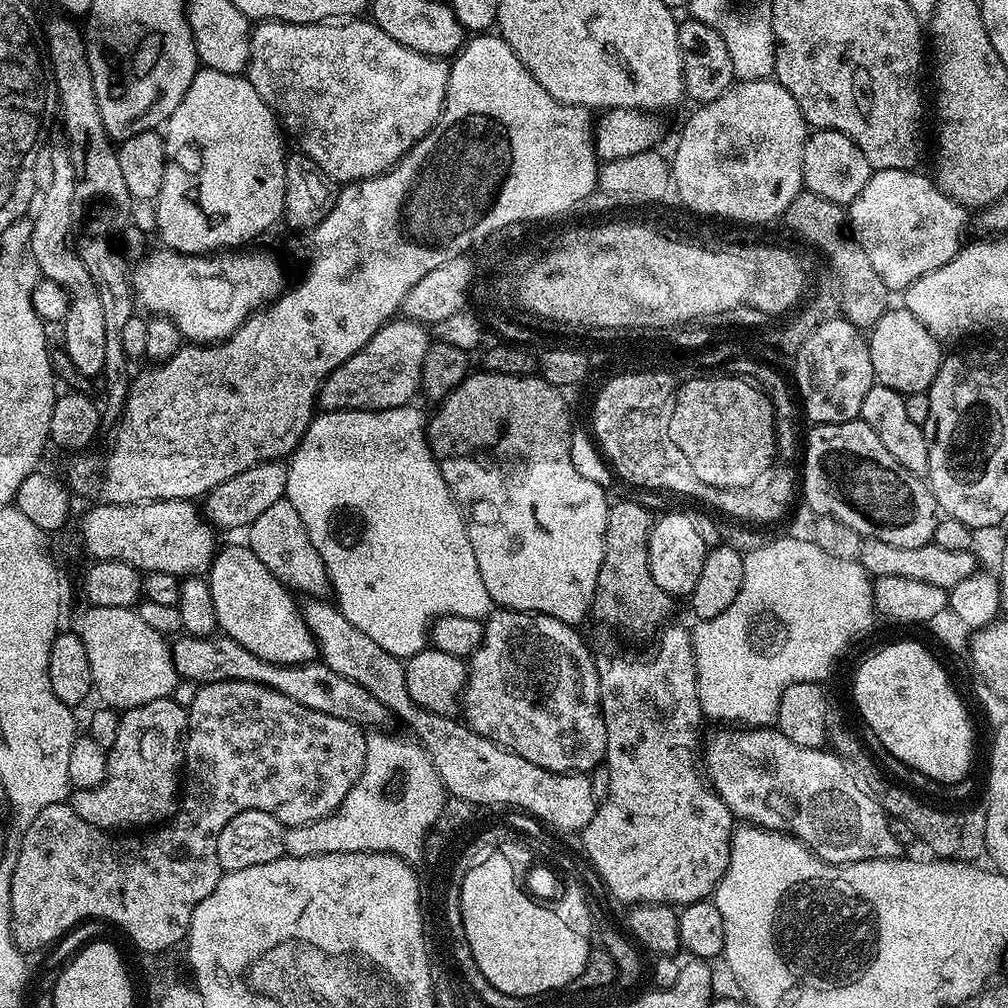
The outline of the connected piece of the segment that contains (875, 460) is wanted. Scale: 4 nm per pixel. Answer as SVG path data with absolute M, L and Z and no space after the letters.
M857 418L841 424L817 424L808 436L808 449L804 452L804 476L802 472L802 496L809 509L819 515L834 518L839 524L853 528L863 538L878 538L890 542L890 546L922 546L932 543L936 529L938 509L932 489L921 477L910 474L902 462L890 455L882 446L878 434Z

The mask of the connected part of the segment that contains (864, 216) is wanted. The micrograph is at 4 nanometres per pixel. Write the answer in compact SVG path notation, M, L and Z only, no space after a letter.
M882 168L873 171L871 178L866 182L866 186L862 186L860 194L852 200L851 204L846 208L846 220L850 225L851 235L854 237L856 243L862 246L862 250L866 250L866 254L870 258L870 266L874 266L874 270L878 270L878 278L882 278L882 282L890 290L907 290L918 278L922 278L926 274L930 274L934 270L938 270L942 266L946 266L946 262L950 262L956 253L960 251L962 247L962 239L960 235L964 232L964 215L966 215L965 209L961 205L957 204L955 200L941 192L936 187L935 183L931 179L928 180L924 176L919 176L919 171L909 170L906 168Z

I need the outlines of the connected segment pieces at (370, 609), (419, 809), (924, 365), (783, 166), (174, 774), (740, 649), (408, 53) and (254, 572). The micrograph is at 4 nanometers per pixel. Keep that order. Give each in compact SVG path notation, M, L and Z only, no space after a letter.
M413 406L378 410L377 412L326 412L313 415L300 444L287 461L288 477L286 478L286 499L298 510L298 518L302 518L302 526L306 526L306 534L310 534L310 542L314 550L322 558L328 571L328 582L331 591L336 592L335 603L340 613L350 622L350 626L358 626L366 638L374 638L386 654L397 658L407 658L418 654L426 647L426 621L437 616L461 616L480 620L489 615L493 607L490 594L482 583L482 574L478 570L478 558L474 558L474 546L470 546L468 531L464 525L462 509L446 486L446 478L442 478L442 470L432 453L426 431L426 416Z
M372 730L366 735L366 762L358 782L346 794L344 801L321 820L312 824L299 824L284 829L284 850L289 856L321 856L339 852L389 852L403 860L420 856L421 837L425 828L432 823L437 808L441 807L441 791L444 783L434 770L428 753L419 743L411 739L399 740L396 736L387 736L387 731Z
M903 306L889 307L870 329L867 341L870 362L874 366L877 381L890 386L895 392L905 394L927 392L940 372L941 341L937 340L934 333L926 326L922 326L922 322L918 322L918 318L914 318L914 314L910 314Z
M761 78L758 80L740 80L733 83L718 98L714 98L708 104L700 104L697 112L684 124L680 132L680 141L676 144L676 153L670 156L670 180L674 185L674 192L680 195L680 200L689 208L689 213L697 217L717 216L720 220L737 220L740 224L764 224L767 220L779 221L784 211L794 202L794 198L804 188L804 171L802 170L802 154L804 143L808 141L810 126L804 120L802 110L798 110L798 102L774 78Z
M174 698L156 699L154 702L123 711L118 738L114 746L107 749L108 769L104 781L93 788L78 788L71 793L70 803L78 818L90 822L95 828L130 830L133 829L130 828L132 826L159 823L173 813L178 798L188 729L187 709L175 700Z
M784 534L781 540L772 540L769 544L760 544L753 552L744 552L744 573L742 574L742 590L738 590L738 598L718 614L718 618L701 620L691 629L692 634L692 657L696 659L696 693L700 699L700 710L705 717L716 722L731 722L736 726L772 726L776 724L776 715L782 694L790 686L798 682L827 681L827 676L831 674L832 667L836 664L836 659L840 656L840 651L851 642L855 636L860 636L872 624L872 616L876 612L876 604L872 601L872 585L864 567L856 560L843 560L834 558L834 554L826 554L826 550L819 548L817 544L810 542L796 541L789 534Z
M352 18L347 22L322 24L287 24L281 20L265 20L252 28L252 58L248 61L246 79L258 90L262 102L266 102L266 106L270 106L275 112L283 131L289 137L292 135L296 139L295 147L310 158L314 158L314 162L318 162L320 169L334 182L369 180L372 176L380 176L384 172L389 172L435 126L437 118L440 117L440 111L444 108L444 99L448 89L450 64L447 59L427 56L410 50L394 42L394 38L390 38L390 34L386 34L375 22L365 20L364 18Z
M243 543L232 544L229 548L221 547L212 559L206 579L214 600L216 622L223 635L271 664L311 664L317 659L316 639L306 626L298 604L292 601L295 600L293 595L282 582L278 582L278 578L274 578L274 574L270 574L270 570L266 570L266 566L262 566L262 562L258 562L258 558Z

